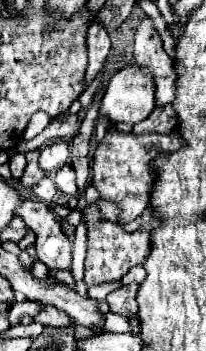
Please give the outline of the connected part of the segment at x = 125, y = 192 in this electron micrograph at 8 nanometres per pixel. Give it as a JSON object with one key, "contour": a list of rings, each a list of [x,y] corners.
{"contour":[[[109,131],[105,139],[99,143],[93,157],[93,183],[91,185],[99,191],[101,199],[113,201],[119,205],[121,213],[117,221],[121,225],[131,223],[149,207],[149,181],[153,181],[149,173],[149,161],[153,161],[157,153],[169,153],[181,147],[181,141],[177,141],[177,133],[161,135],[161,141],[145,143],[145,139],[151,139],[151,135],[145,133],[139,137],[133,137],[131,133]]]}

